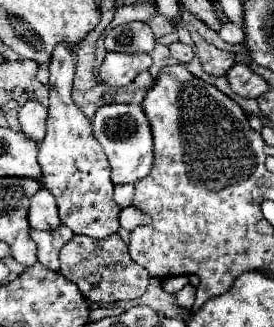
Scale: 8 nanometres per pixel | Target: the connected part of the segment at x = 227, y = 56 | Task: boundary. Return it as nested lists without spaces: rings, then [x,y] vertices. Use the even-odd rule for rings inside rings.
[[[191,32],[191,36],[193,36],[193,42],[195,42],[195,52],[197,52],[205,72],[213,74],[213,76],[225,76],[227,70],[235,64],[235,54],[211,46],[197,32]]]

